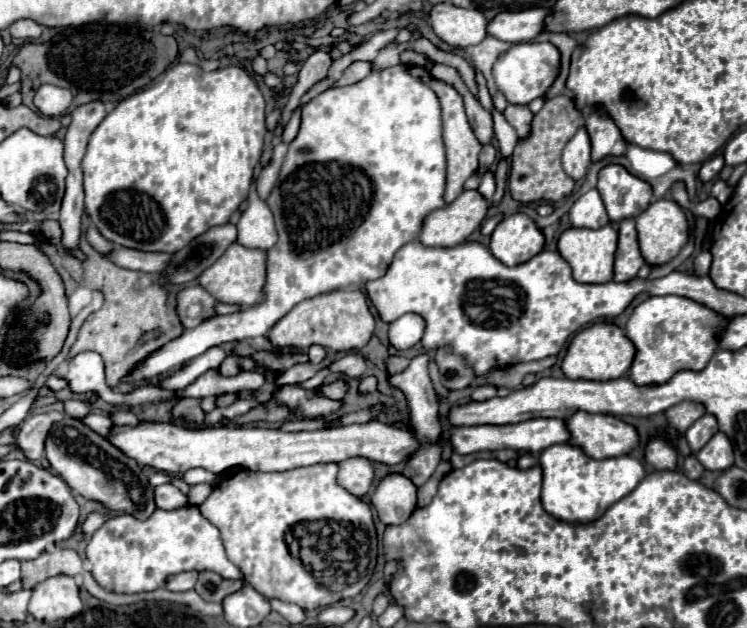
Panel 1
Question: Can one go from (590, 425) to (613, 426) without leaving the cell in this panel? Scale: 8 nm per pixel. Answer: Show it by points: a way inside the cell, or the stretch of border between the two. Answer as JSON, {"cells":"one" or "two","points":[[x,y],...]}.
{"cells":"one","points":[[601,425]]}

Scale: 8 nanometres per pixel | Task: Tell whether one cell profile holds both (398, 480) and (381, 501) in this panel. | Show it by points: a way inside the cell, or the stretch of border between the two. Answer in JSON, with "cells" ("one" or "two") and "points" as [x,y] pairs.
{"cells":"one","points":[[388,491]]}

